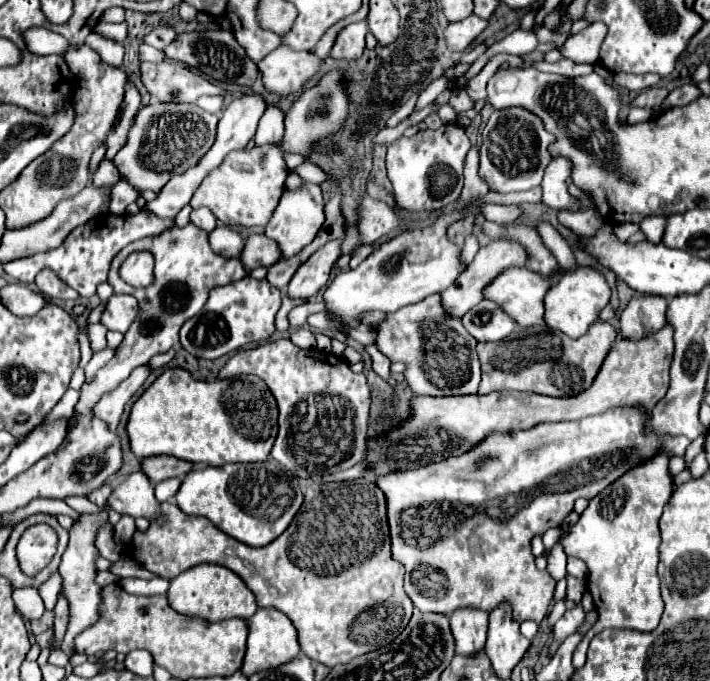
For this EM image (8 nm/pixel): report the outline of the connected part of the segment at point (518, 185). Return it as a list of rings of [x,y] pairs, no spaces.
[[[506,108],[496,110],[486,128],[482,130],[480,146],[480,164],[478,176],[488,184],[492,192],[522,192],[534,186],[540,186],[544,168],[550,162],[548,144],[554,142],[554,136],[544,130],[544,124],[538,116],[524,108]]]

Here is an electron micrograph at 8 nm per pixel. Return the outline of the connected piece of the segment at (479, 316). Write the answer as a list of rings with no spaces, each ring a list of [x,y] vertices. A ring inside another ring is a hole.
[[[482,300],[470,312],[466,312],[466,316],[462,316],[462,324],[478,342],[504,340],[516,330],[514,320],[490,300]]]

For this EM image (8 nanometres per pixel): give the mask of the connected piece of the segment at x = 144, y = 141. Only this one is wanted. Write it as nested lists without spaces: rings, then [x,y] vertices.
[[[154,102],[138,110],[130,136],[122,150],[116,154],[116,168],[132,188],[138,192],[160,188],[176,174],[198,164],[198,160],[212,148],[216,138],[218,118],[210,112],[200,110],[196,104],[162,104]]]

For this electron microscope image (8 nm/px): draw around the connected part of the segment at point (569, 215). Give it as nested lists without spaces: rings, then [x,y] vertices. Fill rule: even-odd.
[[[596,210],[558,212],[558,220],[578,236],[592,236],[604,224],[604,220],[598,216]]]

